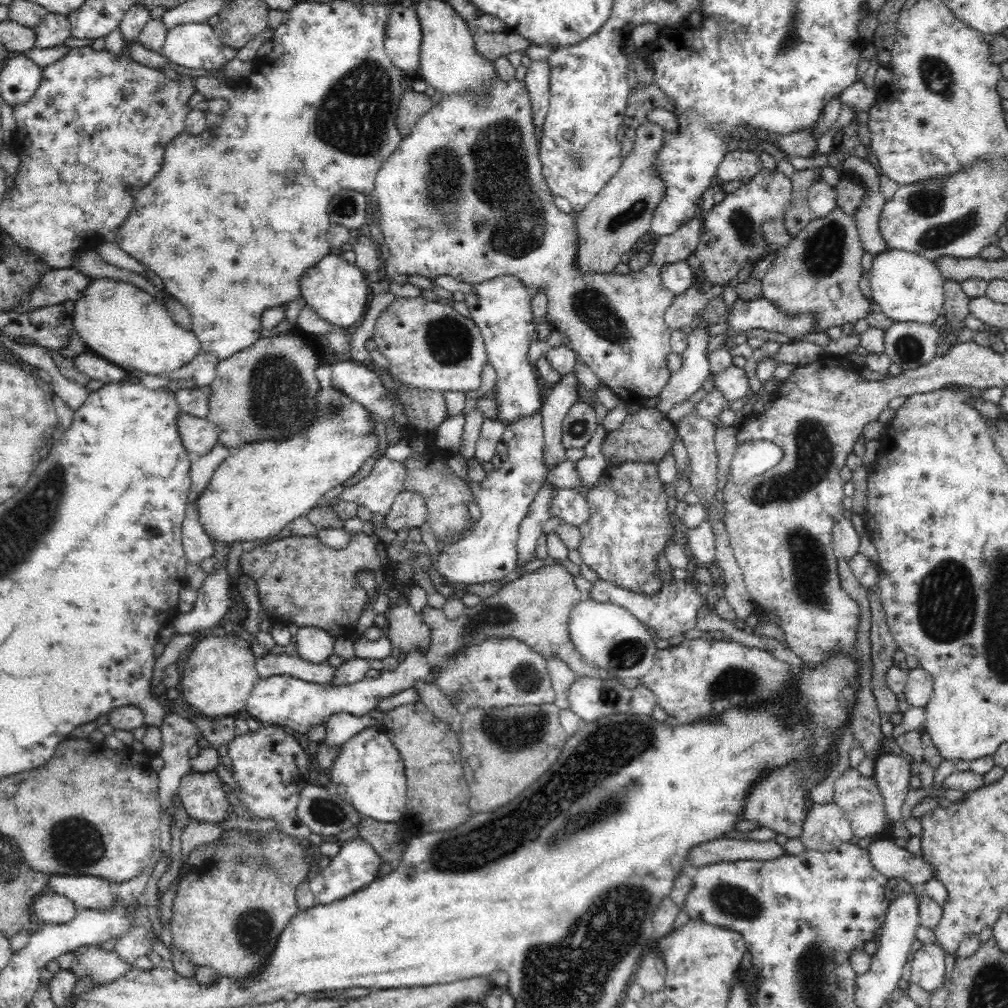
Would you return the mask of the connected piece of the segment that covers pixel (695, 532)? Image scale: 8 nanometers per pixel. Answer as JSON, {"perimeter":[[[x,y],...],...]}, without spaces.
{"perimeter":[[[706,510],[704,522],[688,532],[688,544],[692,548],[696,564],[700,566],[708,566],[716,560],[716,538],[714,538],[710,520],[712,520],[712,514]]]}

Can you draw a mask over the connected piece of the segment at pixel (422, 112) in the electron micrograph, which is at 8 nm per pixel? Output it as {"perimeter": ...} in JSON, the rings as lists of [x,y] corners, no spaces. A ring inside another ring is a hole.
{"perimeter":[[[404,92],[400,106],[398,106],[398,118],[396,118],[396,126],[400,130],[400,136],[408,138],[412,134],[416,122],[422,116],[426,116],[432,108],[434,108],[434,104],[430,98],[426,98],[426,94]]]}

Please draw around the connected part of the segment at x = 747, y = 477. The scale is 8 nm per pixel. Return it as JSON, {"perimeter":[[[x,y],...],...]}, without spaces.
{"perimeter":[[[744,440],[734,450],[730,462],[730,476],[734,486],[746,486],[752,478],[776,468],[782,462],[782,450],[764,440]]]}

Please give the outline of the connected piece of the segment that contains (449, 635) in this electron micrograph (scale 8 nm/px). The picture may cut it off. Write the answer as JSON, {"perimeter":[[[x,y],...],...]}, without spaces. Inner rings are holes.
{"perimeter":[[[556,560],[556,564],[542,566],[532,574],[524,574],[522,578],[506,584],[498,594],[484,598],[482,604],[474,608],[464,608],[464,614],[450,622],[438,608],[424,606],[422,620],[428,624],[432,634],[432,648],[426,654],[430,670],[436,672],[444,666],[446,658],[454,652],[462,652],[466,646],[482,644],[486,638],[516,638],[524,640],[532,650],[540,652],[544,658],[554,656],[568,664],[568,668],[576,676],[584,678],[602,678],[602,672],[594,672],[596,664],[580,656],[576,652],[572,638],[570,638],[570,614],[582,602],[582,594],[576,586],[576,578],[568,572],[566,566]]]}

